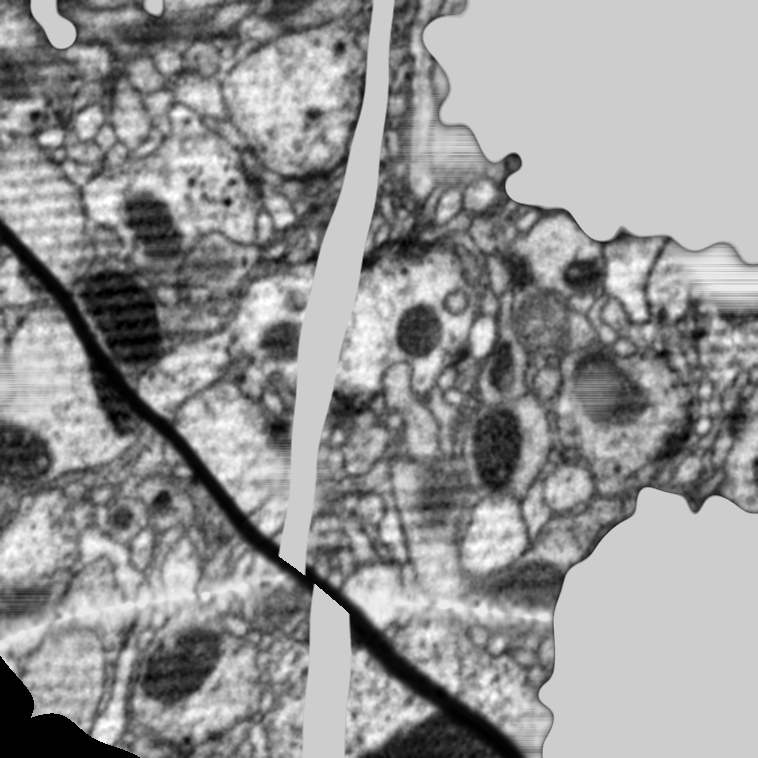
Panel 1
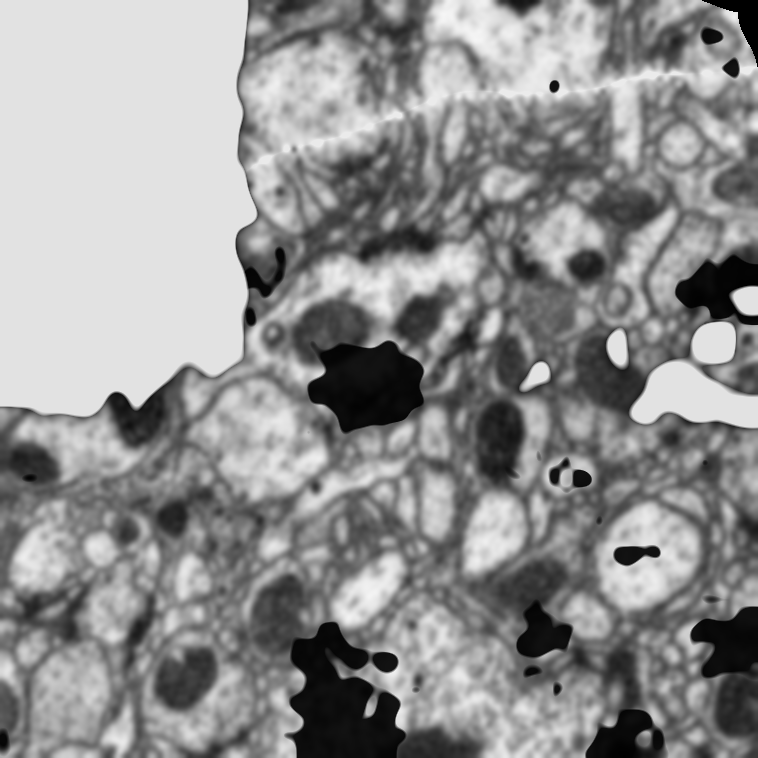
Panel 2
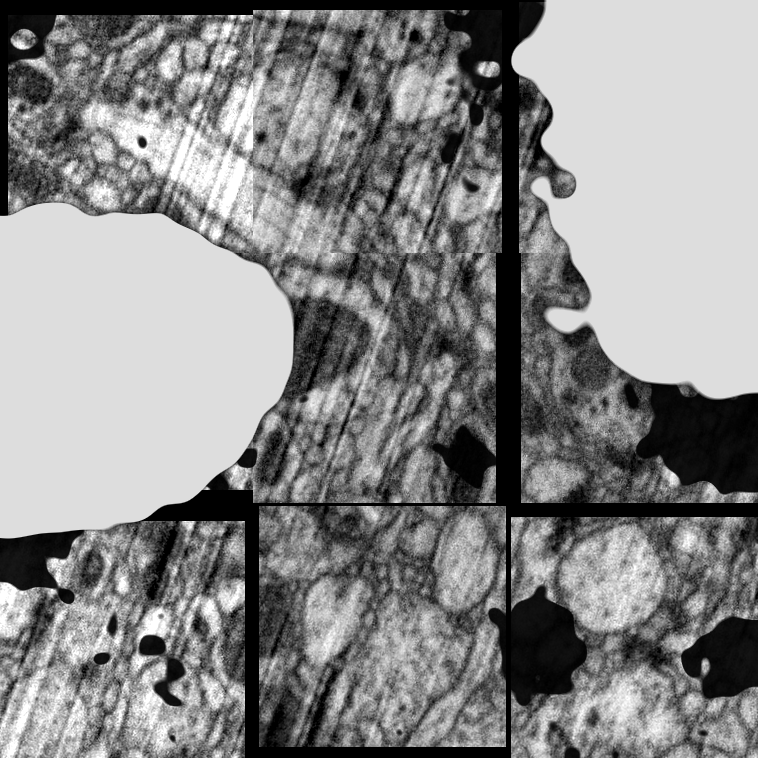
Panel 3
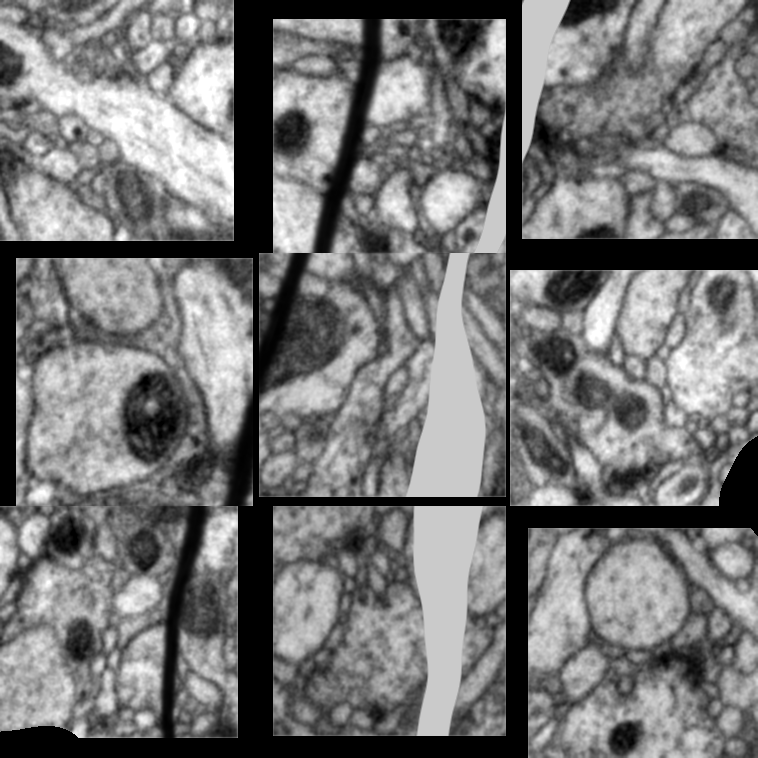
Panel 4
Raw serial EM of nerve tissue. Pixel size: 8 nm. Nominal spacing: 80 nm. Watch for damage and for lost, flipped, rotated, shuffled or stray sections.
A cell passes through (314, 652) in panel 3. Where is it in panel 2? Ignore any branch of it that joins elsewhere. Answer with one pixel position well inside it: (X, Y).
(368, 590)

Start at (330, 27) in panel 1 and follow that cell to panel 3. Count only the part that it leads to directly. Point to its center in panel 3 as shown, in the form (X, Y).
(299, 119)

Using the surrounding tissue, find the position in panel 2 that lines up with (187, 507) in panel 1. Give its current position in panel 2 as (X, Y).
(197, 517)

